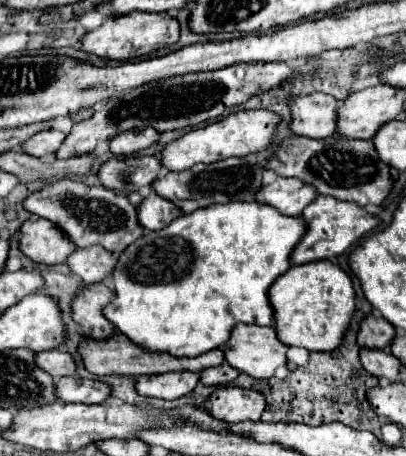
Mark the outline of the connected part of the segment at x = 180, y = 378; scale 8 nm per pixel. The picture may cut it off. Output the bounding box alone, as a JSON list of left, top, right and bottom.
[136,372,198,400]

